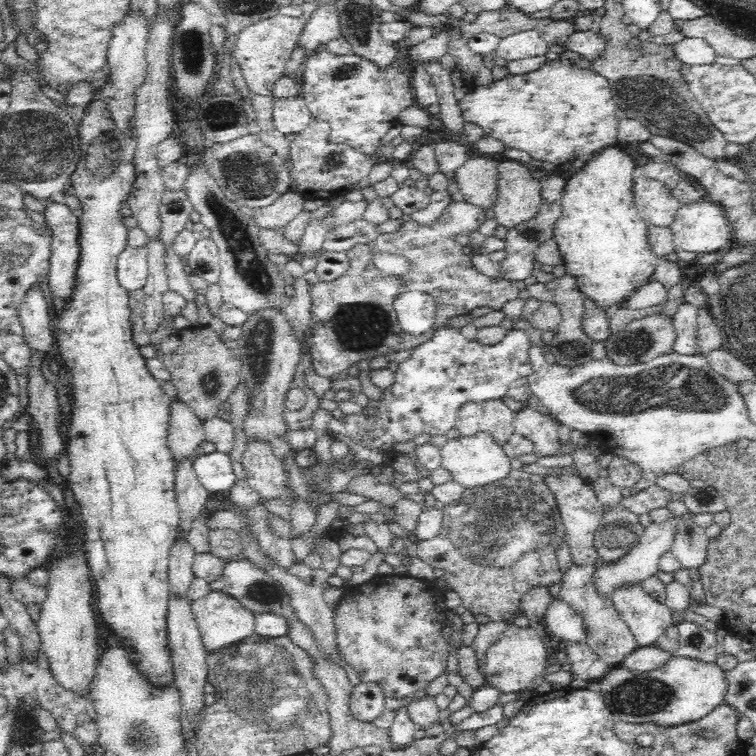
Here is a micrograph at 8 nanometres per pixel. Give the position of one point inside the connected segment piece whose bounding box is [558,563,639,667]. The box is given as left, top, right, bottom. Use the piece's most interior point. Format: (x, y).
(608, 636)

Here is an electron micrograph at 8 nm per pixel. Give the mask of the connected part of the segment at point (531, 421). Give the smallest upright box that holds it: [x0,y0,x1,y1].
[513,405,562,457]

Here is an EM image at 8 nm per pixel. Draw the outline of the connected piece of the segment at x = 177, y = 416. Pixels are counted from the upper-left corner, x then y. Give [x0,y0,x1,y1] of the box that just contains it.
[167,400,205,466]

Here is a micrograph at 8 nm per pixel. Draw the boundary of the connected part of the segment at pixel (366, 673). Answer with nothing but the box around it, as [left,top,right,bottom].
[334,575,448,698]

